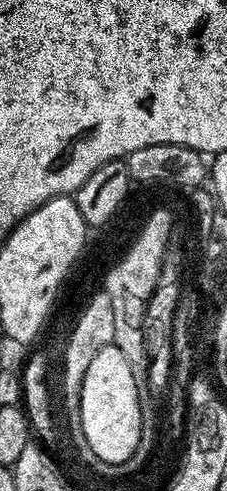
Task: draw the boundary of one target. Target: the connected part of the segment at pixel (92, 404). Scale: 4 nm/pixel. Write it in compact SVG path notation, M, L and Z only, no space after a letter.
M114 344L96 351L96 359L84 374L80 391L80 419L84 425L84 439L106 464L124 464L133 456L141 435L140 399L137 398L138 384L132 367L124 354Z

